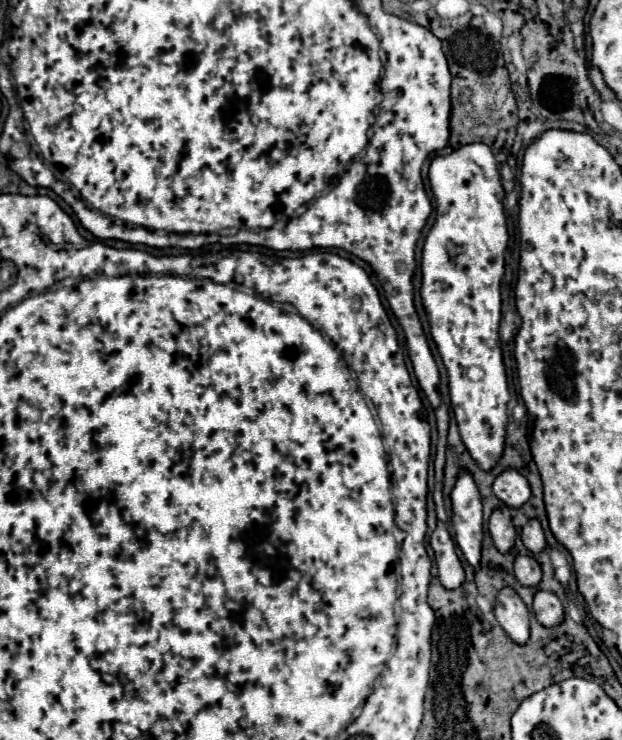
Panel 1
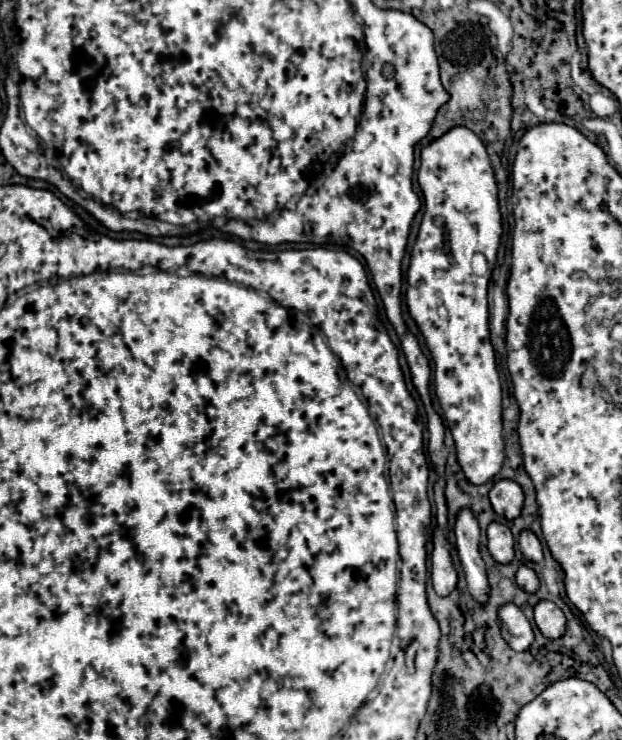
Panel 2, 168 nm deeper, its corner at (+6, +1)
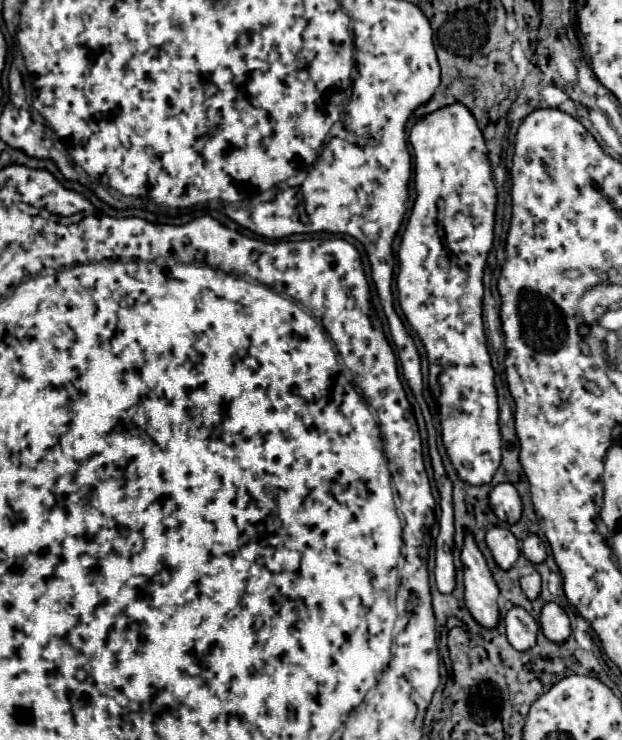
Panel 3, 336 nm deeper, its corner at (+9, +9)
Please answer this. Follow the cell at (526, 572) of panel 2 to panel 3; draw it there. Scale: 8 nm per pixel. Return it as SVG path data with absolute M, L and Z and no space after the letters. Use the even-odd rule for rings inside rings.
M531 573L527 577L521 577L521 589L527 595L527 599L537 599L539 591L541 591L541 577L539 573Z

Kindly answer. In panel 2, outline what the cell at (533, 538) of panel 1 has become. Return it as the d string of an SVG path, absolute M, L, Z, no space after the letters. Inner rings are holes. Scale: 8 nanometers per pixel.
M526 529L526 531L520 533L518 545L520 545L522 555L524 555L528 561L534 561L534 563L542 561L542 545L540 545L538 537L536 537L530 529Z

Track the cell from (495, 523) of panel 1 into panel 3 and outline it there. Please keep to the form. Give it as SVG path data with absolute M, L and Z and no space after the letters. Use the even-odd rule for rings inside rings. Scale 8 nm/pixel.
M501 525L491 527L487 531L487 545L501 569L511 569L519 557L517 539L507 527L501 527Z

